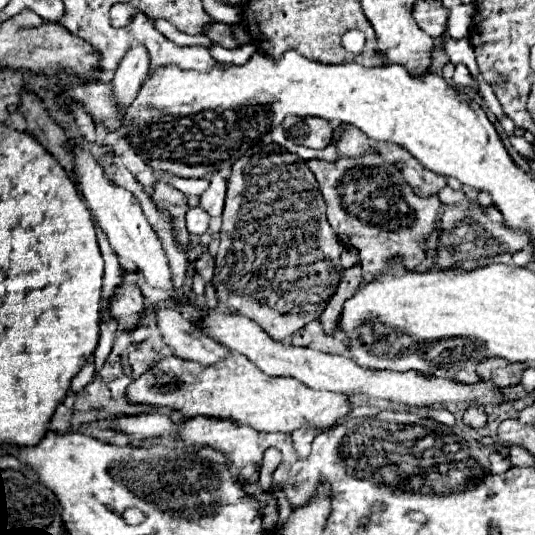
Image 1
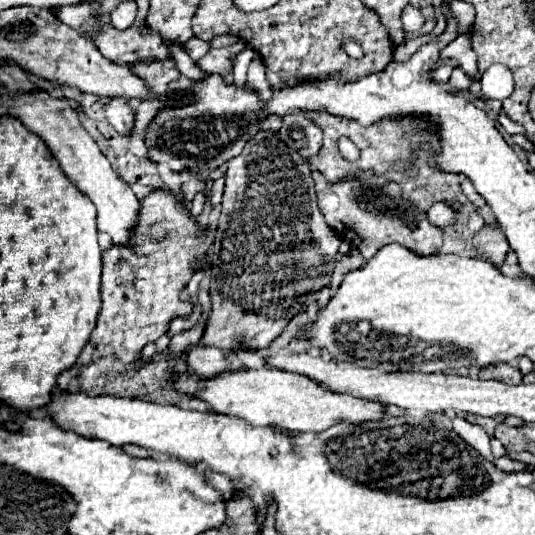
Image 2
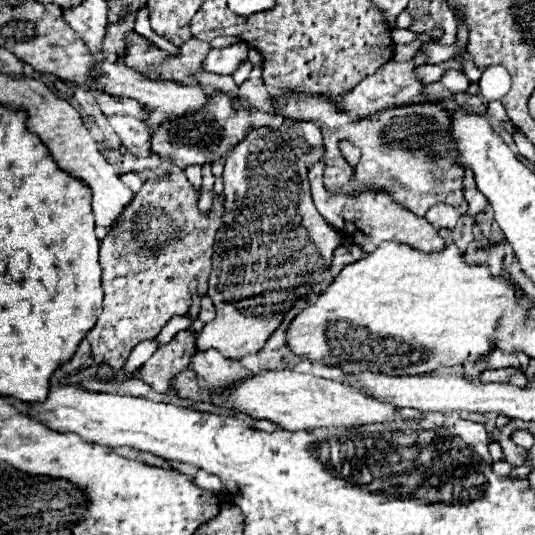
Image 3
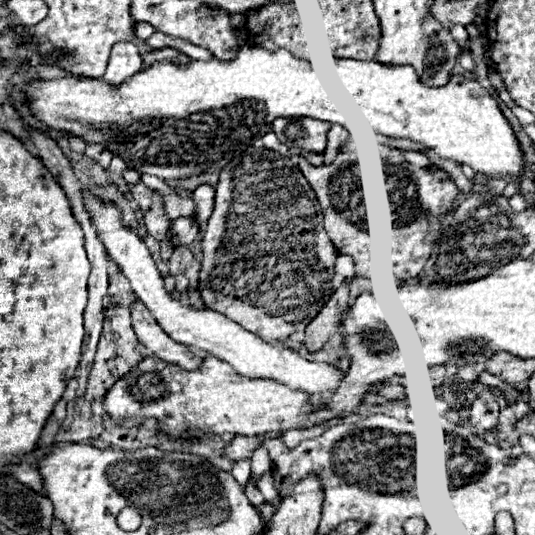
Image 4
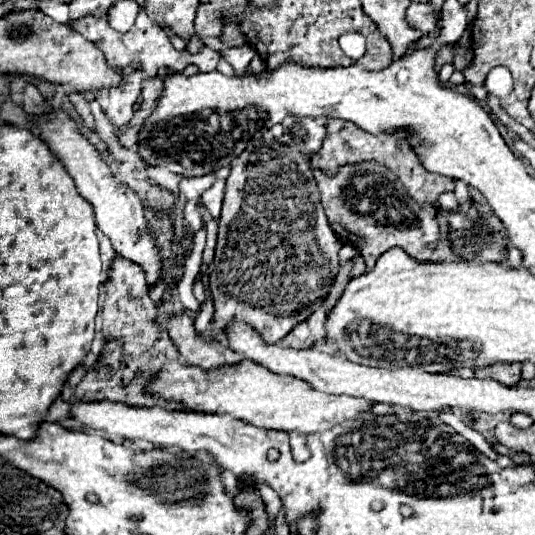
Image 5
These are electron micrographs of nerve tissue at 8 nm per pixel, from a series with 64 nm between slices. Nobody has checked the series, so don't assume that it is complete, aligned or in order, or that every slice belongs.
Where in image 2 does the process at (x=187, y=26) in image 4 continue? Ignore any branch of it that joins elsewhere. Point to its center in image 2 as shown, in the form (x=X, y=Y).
(x=174, y=0)

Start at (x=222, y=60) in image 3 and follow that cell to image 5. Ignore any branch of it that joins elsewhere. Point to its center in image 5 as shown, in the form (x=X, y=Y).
(x=148, y=44)

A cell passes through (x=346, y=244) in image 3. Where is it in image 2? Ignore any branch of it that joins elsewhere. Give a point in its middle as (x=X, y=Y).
(x=354, y=260)

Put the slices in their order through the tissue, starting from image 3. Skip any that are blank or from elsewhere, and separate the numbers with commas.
3, 2, 5, 1, 4

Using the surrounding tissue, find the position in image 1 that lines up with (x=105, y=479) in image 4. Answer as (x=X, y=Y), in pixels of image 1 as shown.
(x=111, y=477)

